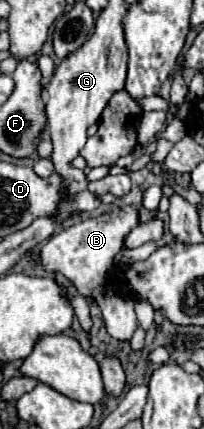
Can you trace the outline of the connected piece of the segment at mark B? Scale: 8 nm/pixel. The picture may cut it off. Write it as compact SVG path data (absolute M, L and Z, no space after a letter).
M123 206L119 210L101 214L97 218L87 218L77 224L63 228L61 232L53 234L49 242L39 252L39 266L45 272L59 272L63 274L79 294L85 298L95 298L107 284L107 274L113 262L113 254L123 248L123 236L131 232L139 224L139 212L133 206Z

